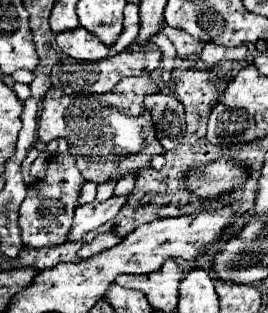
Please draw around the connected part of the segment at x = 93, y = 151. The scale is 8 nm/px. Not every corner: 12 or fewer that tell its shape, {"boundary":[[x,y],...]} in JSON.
{"boundary":[[50,89],[38,139],[66,139],[86,181],[164,153],[120,99]]}

